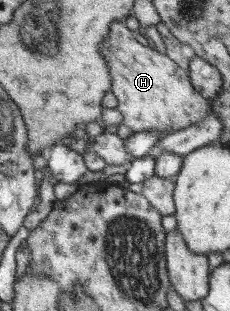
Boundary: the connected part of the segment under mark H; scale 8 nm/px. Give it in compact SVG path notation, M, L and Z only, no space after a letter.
M116 22L112 24L112 32L104 38L101 44L102 56L107 60L111 75L112 75L112 88L119 98L120 112L123 112L123 124L135 132L144 131L160 131L165 136L179 131L183 128L191 127L193 124L203 121L209 116L211 112L211 103L208 98L195 88L195 84L191 81L191 74L184 68L179 68L178 64L168 58L165 54L160 54L154 46L140 39L136 32L124 22Z

